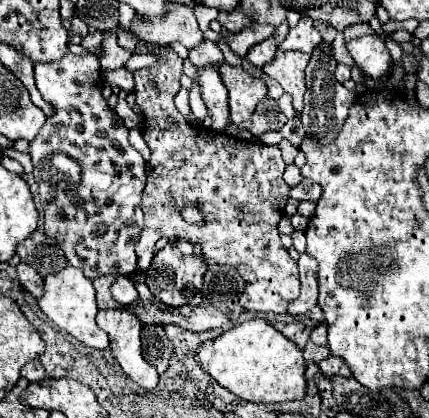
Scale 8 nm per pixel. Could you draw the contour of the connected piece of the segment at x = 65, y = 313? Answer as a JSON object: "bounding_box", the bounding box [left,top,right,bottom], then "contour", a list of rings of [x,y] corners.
{"bounding_box":[38,267,108,349],"contour":[[[64,267],[60,273],[52,273],[44,279],[44,295],[38,299],[38,307],[44,311],[44,315],[54,321],[60,329],[74,335],[78,341],[82,341],[88,347],[94,349],[106,349],[108,347],[108,335],[98,329],[96,325],[96,299],[94,299],[94,287],[92,281],[80,273],[76,267]]]}

